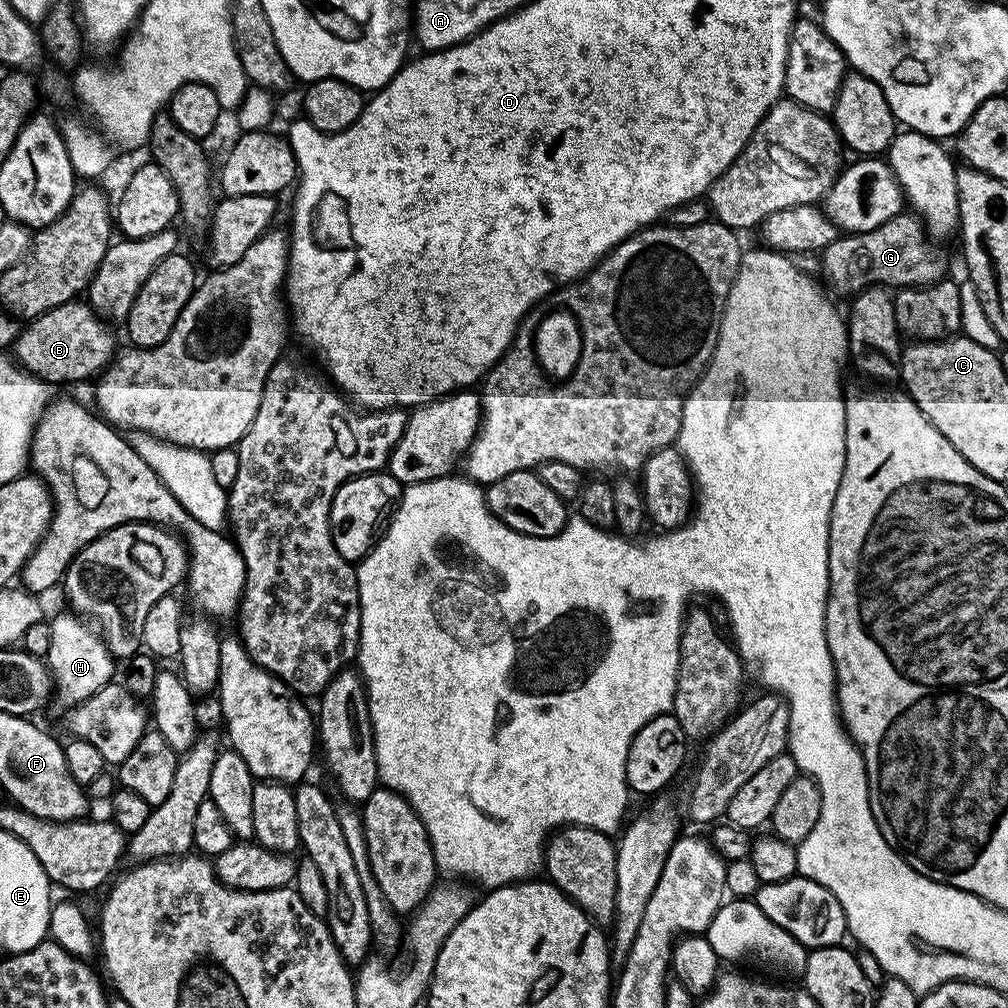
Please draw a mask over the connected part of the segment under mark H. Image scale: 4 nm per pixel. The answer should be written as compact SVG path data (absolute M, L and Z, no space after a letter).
M71 615L51 621L50 650L46 657L48 671L52 674L55 703L60 703L64 710L71 710L86 698L98 694L98 690L113 683L118 672L117 661L112 651L104 645L99 631L89 627L79 615Z

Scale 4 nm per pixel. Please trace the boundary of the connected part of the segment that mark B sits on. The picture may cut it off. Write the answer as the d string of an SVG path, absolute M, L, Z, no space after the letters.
M77 298L62 306L54 306L54 310L43 312L34 320L27 321L21 327L14 345L14 359L25 372L43 380L49 386L55 384L76 384L79 380L99 377L100 373L112 363L117 355L116 336L111 332L109 321L99 316L92 305Z

